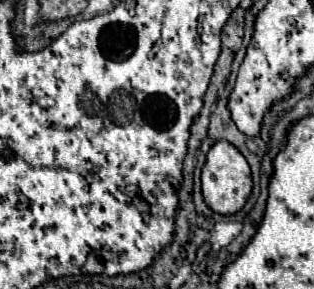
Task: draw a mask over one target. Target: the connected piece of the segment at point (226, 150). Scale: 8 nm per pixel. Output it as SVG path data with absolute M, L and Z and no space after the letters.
M217 141L209 149L207 161L201 171L201 191L207 207L221 215L233 215L245 205L251 193L251 187L253 187L253 181L251 181L251 171L245 157L229 141Z

